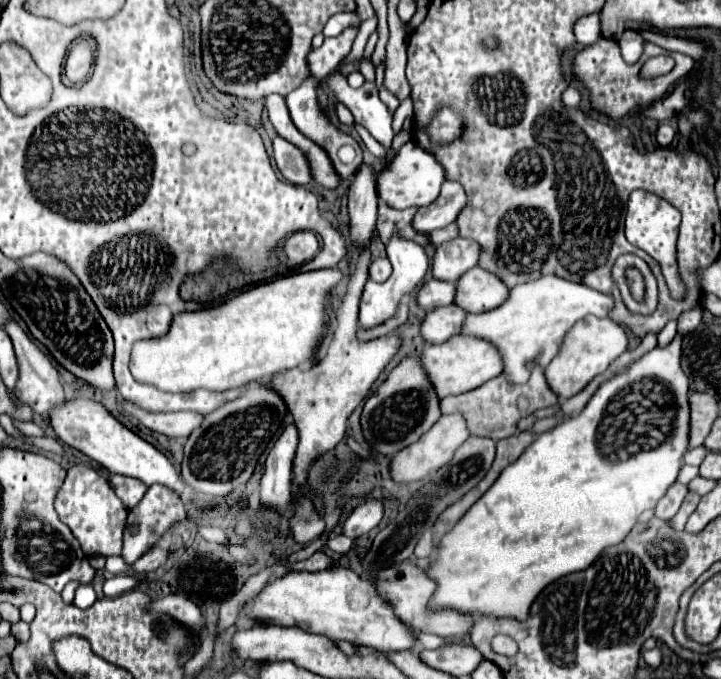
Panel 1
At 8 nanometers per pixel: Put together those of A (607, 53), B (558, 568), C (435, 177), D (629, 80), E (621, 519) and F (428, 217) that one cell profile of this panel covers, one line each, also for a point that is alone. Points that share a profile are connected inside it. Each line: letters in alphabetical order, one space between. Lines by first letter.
A D
B E
C
F

